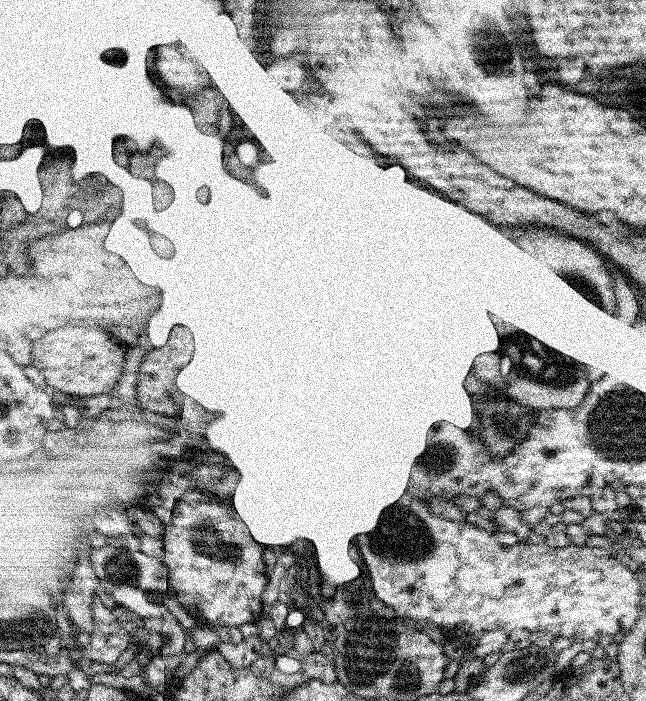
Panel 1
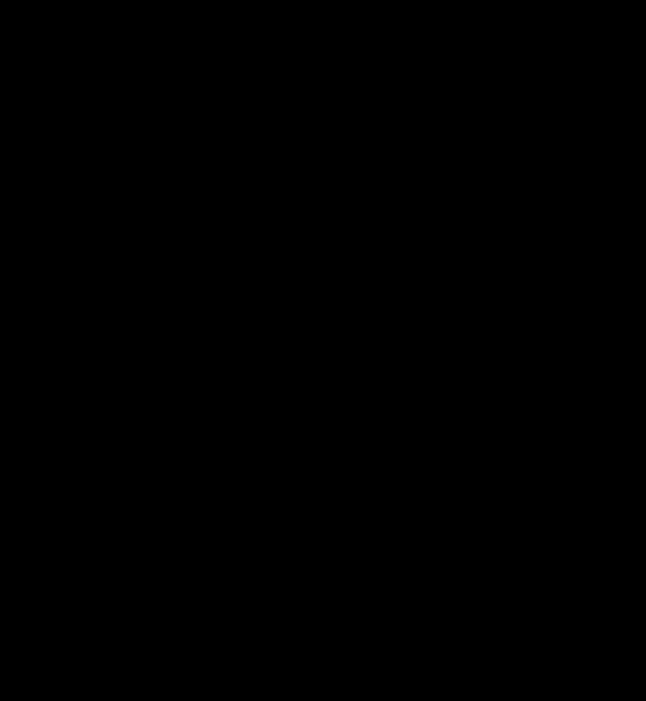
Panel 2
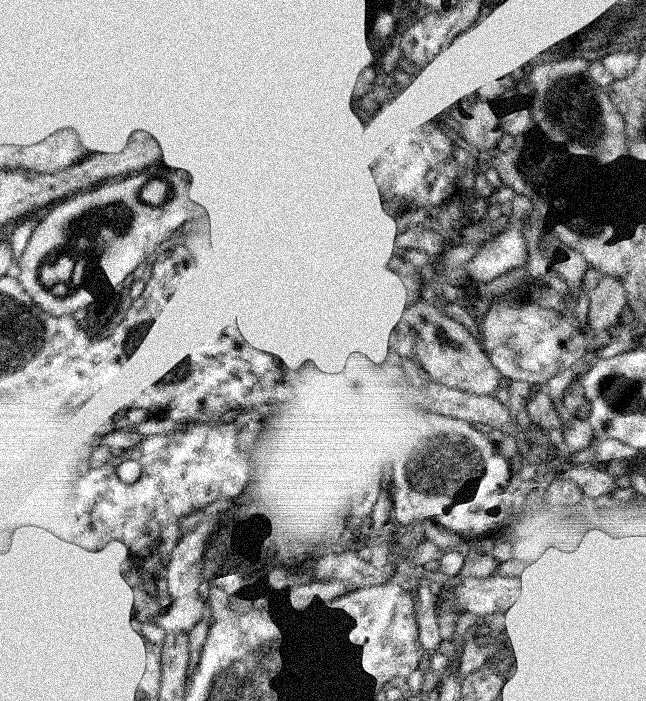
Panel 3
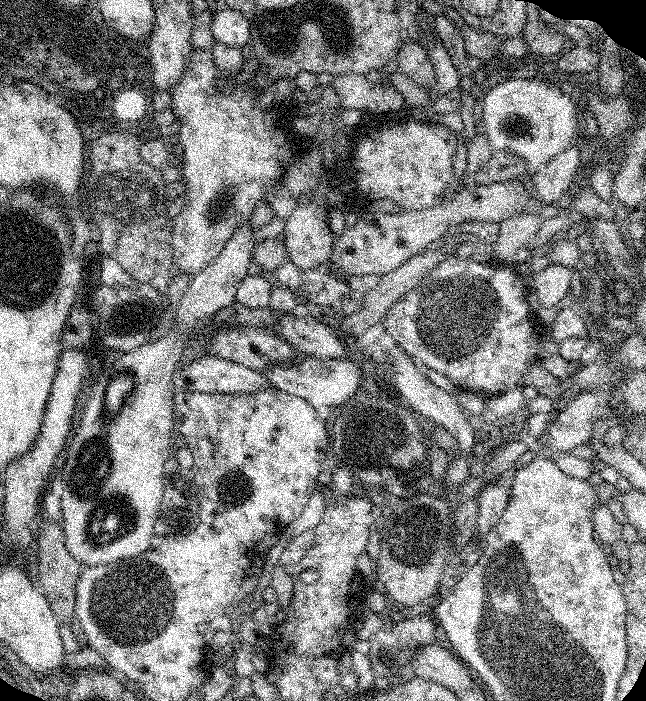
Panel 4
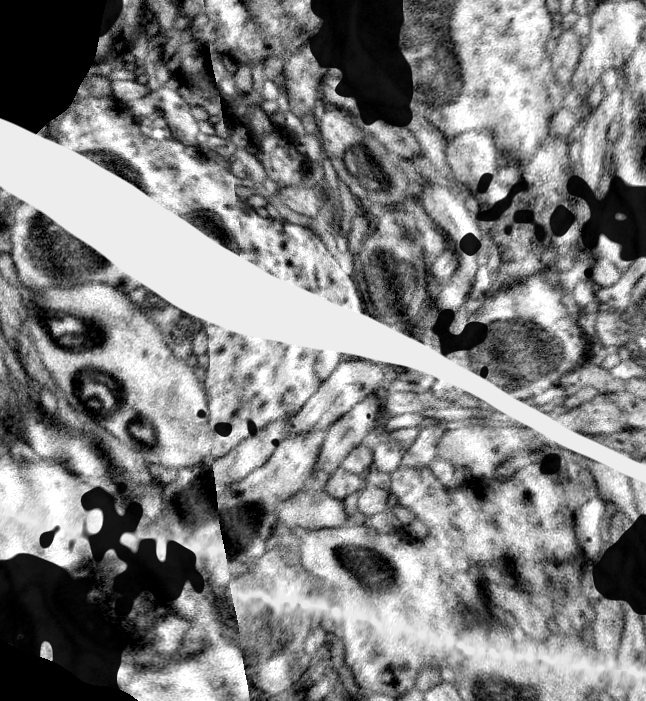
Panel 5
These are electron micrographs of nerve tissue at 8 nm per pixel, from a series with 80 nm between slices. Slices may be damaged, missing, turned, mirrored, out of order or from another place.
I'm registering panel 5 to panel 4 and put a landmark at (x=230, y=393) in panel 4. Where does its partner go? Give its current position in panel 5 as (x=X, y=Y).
(x=265, y=420)

